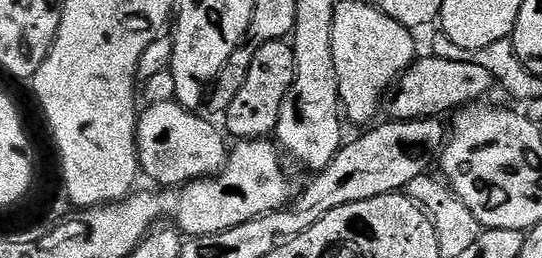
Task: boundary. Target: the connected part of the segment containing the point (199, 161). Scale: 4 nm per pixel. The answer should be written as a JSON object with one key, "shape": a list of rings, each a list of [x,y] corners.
{"shape":[[[167,99],[167,101],[162,101],[159,105],[154,105],[151,109],[143,108],[141,110],[140,116],[138,118],[138,164],[140,166],[141,172],[146,173],[155,181],[156,184],[162,185],[158,187],[181,187],[183,185],[189,185],[191,181],[201,181],[203,179],[213,178],[215,175],[221,173],[222,168],[226,165],[226,159],[228,156],[228,145],[222,142],[223,134],[220,132],[218,134],[218,129],[214,125],[209,125],[204,118],[198,117],[197,112],[186,109],[183,105],[179,105],[177,101],[173,99]]]}

